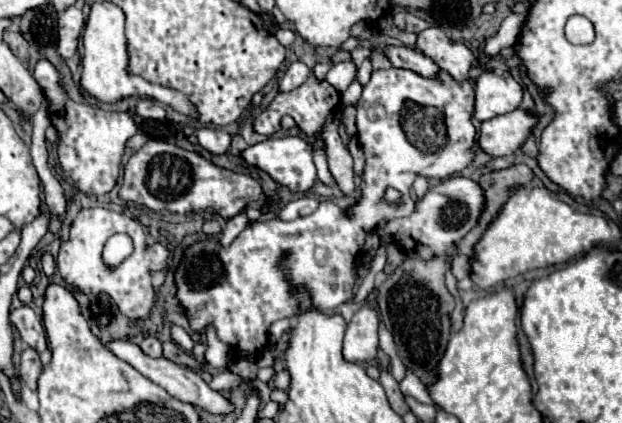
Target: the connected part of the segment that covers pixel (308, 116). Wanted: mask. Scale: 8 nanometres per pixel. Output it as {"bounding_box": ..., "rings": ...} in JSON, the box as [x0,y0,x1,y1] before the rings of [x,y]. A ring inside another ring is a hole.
{"bounding_box":[254,74,340,136],"rings":[[[314,74],[308,76],[308,80],[296,88],[296,90],[290,90],[290,92],[278,92],[276,98],[272,100],[272,104],[262,110],[256,118],[254,118],[254,130],[258,134],[264,134],[264,136],[272,136],[278,132],[278,124],[282,120],[282,116],[292,116],[296,120],[296,124],[306,132],[306,134],[318,134],[322,130],[322,124],[326,120],[326,116],[340,104],[340,94],[328,84],[328,82],[318,82]]]}

